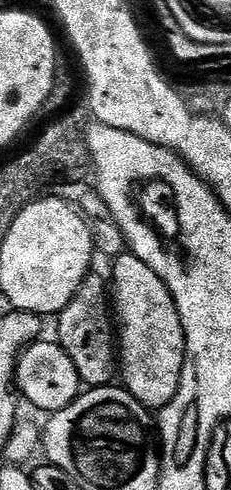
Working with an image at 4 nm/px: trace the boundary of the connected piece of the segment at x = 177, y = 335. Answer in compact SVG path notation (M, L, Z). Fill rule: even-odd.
M128 251L112 262L111 301L119 326L119 377L124 388L150 411L160 411L175 399L185 370L185 332L171 291Z

